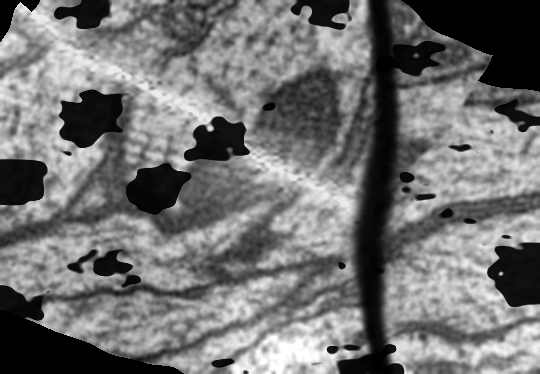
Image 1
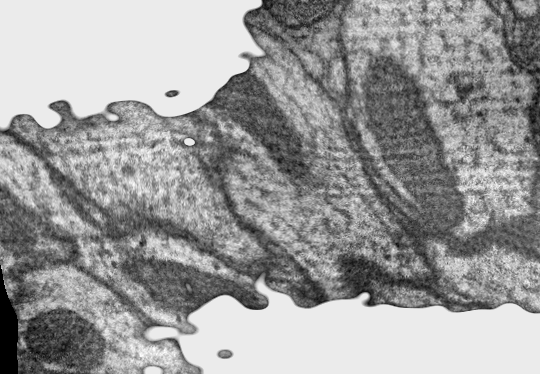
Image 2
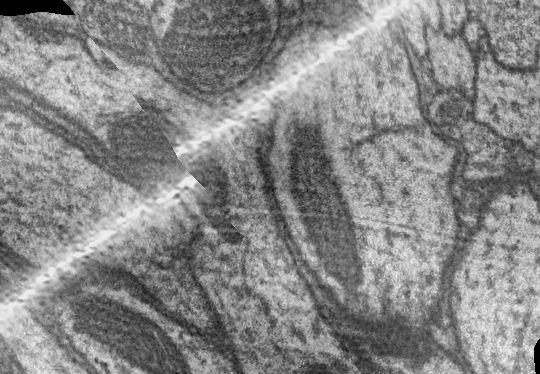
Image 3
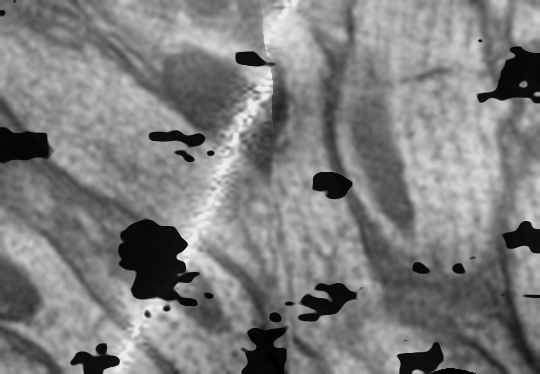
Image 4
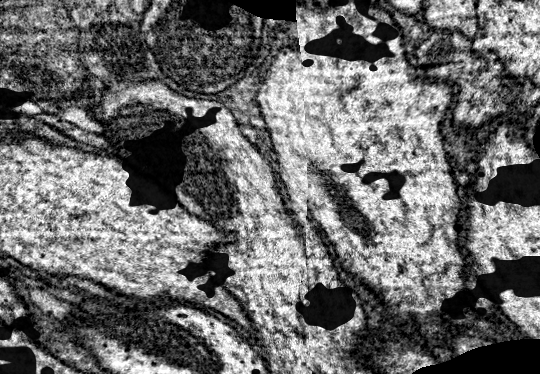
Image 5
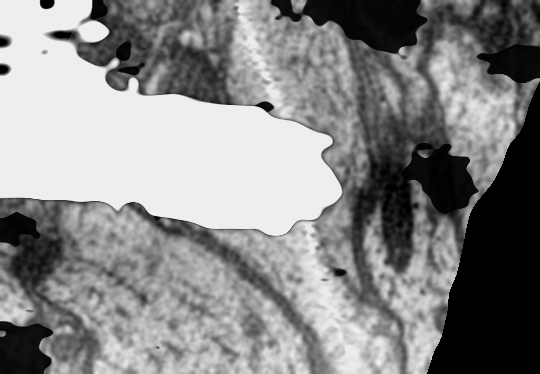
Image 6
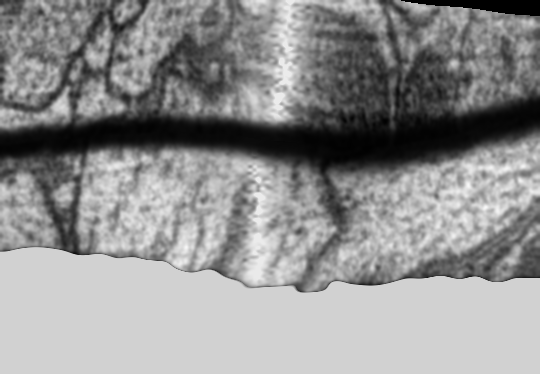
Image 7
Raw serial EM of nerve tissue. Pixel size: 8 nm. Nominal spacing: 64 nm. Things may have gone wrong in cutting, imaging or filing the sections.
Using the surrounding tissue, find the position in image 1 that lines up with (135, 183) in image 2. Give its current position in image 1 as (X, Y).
(438, 309)

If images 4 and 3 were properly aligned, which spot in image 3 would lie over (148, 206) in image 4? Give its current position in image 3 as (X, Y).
(119, 266)

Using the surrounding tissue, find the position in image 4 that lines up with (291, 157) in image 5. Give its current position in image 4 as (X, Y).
(366, 78)

